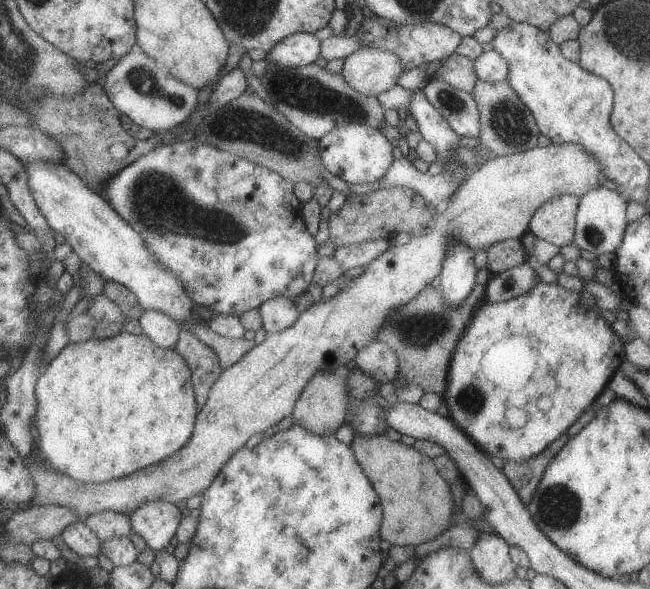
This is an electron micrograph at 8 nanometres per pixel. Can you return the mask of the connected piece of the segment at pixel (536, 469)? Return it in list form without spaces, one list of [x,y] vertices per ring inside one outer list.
[[[561,434],[543,452],[539,452],[537,456],[533,456],[533,458],[529,458],[524,462],[504,462],[501,472],[509,480],[511,487],[517,492],[518,498],[522,500],[525,506],[531,501],[539,480],[542,478],[546,468],[551,464],[553,456],[567,442],[567,438],[569,438],[567,434]]]

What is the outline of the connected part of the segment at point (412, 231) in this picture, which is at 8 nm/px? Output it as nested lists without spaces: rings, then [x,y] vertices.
[[[408,187],[381,188],[365,196],[352,195],[339,211],[331,213],[330,240],[339,248],[367,240],[395,240],[400,233],[409,234],[410,238],[425,235],[438,210],[430,208],[421,194]]]

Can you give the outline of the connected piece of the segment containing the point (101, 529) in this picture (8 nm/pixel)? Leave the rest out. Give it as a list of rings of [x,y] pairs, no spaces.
[[[106,511],[87,518],[85,523],[99,536],[102,541],[116,537],[129,537],[134,533],[133,518],[129,515]]]

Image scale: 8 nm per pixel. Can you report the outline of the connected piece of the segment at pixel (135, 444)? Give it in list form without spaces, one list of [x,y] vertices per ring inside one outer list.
[[[123,332],[116,338],[97,339],[94,337],[85,343],[68,344],[44,368],[44,374],[39,378],[36,385],[36,398],[38,401],[36,435],[41,458],[45,458],[54,470],[83,483],[107,483],[124,478],[174,456],[194,438],[195,423],[200,412],[194,392],[192,371],[186,360],[176,349],[163,349],[156,346],[155,342],[144,333],[133,336],[133,334]]]

